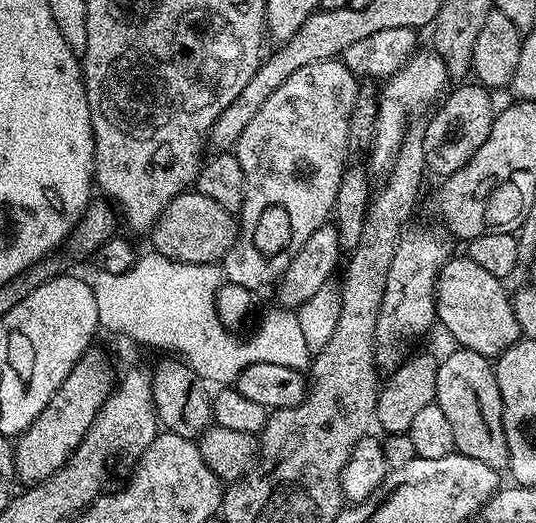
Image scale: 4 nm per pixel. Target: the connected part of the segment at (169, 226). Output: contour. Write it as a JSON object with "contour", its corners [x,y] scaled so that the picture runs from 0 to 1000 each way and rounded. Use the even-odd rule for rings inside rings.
{"contour":[[[364,365],[334,369],[302,403],[280,440],[282,472],[310,495],[351,505],[405,505],[437,472],[444,444],[442,417],[399,380]]]}

